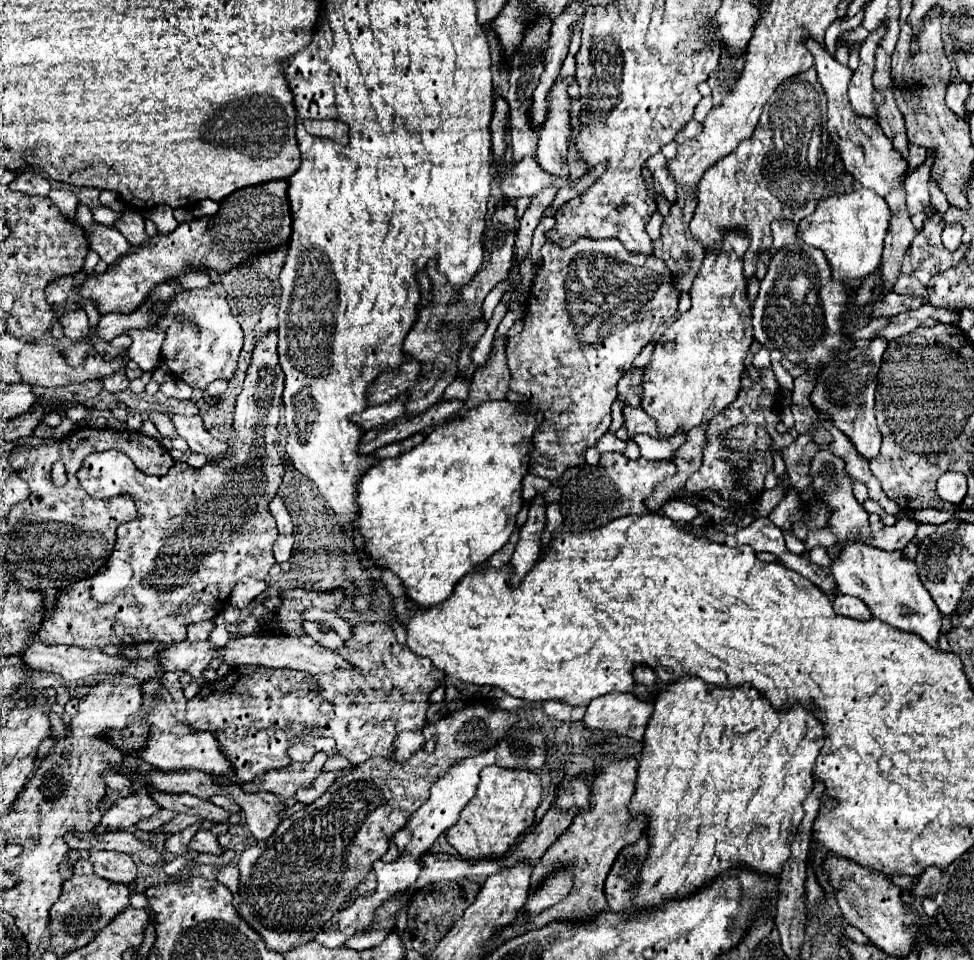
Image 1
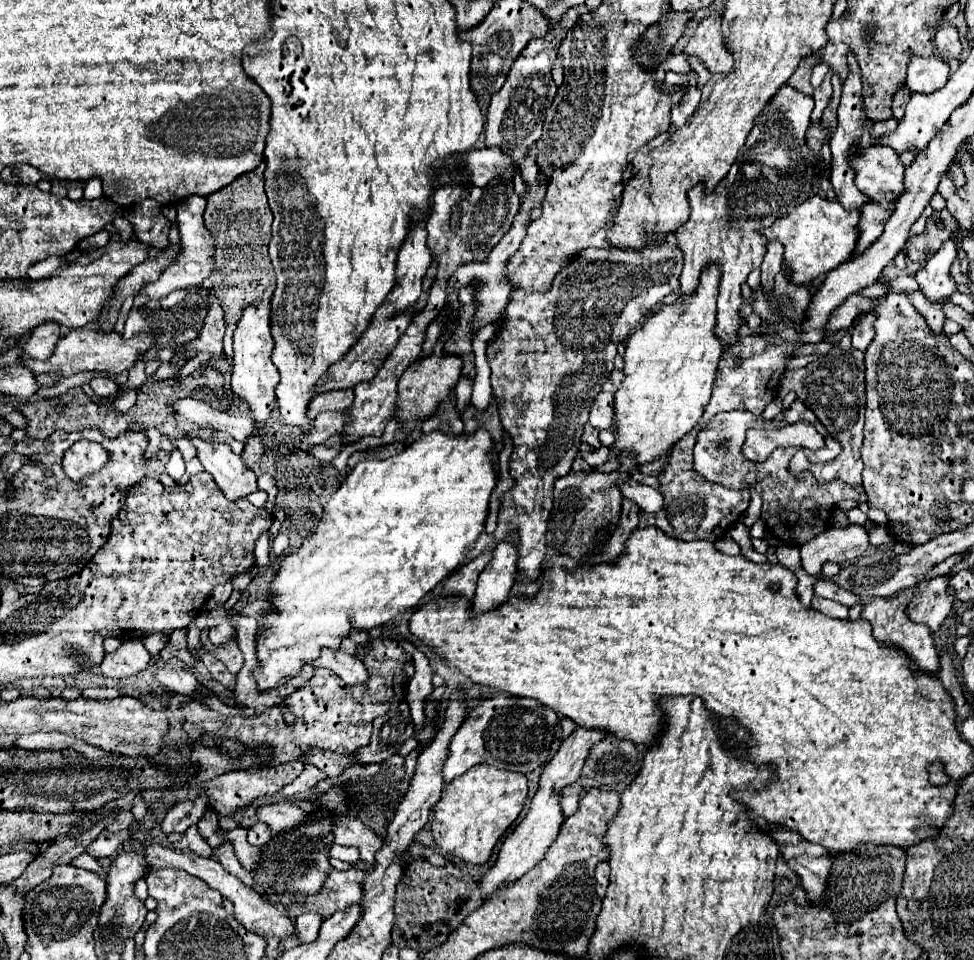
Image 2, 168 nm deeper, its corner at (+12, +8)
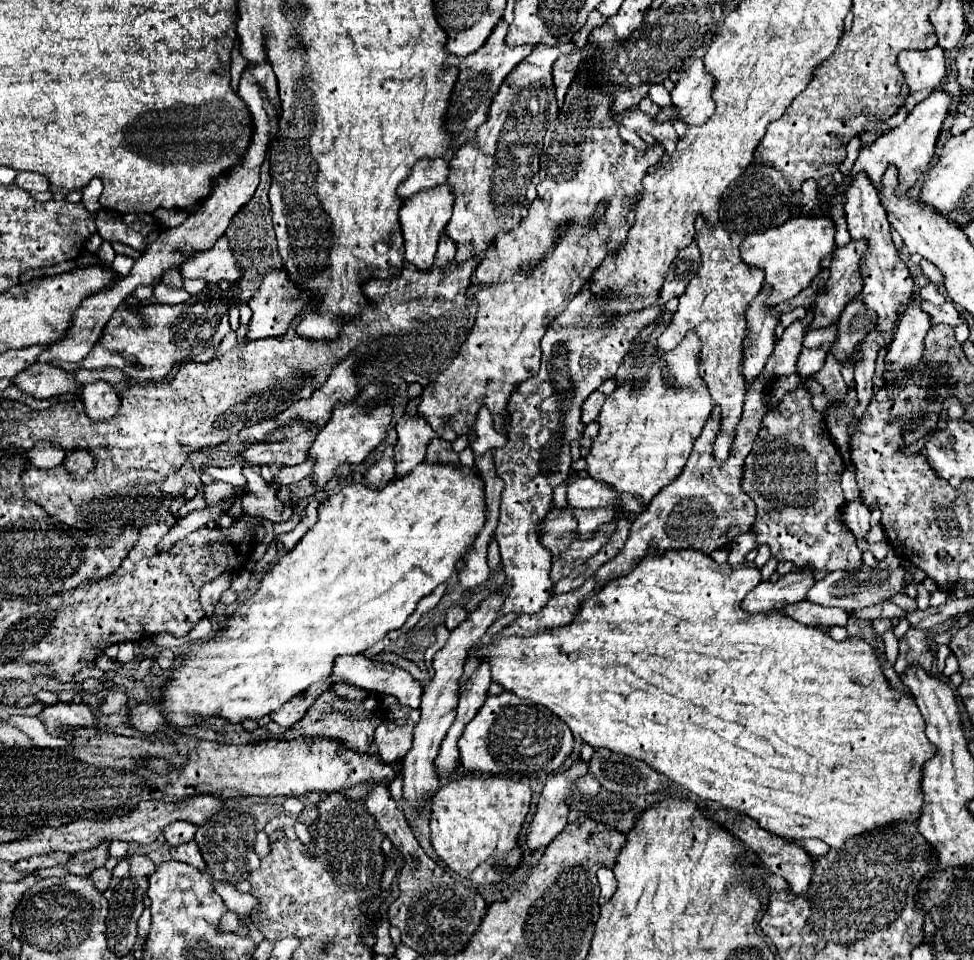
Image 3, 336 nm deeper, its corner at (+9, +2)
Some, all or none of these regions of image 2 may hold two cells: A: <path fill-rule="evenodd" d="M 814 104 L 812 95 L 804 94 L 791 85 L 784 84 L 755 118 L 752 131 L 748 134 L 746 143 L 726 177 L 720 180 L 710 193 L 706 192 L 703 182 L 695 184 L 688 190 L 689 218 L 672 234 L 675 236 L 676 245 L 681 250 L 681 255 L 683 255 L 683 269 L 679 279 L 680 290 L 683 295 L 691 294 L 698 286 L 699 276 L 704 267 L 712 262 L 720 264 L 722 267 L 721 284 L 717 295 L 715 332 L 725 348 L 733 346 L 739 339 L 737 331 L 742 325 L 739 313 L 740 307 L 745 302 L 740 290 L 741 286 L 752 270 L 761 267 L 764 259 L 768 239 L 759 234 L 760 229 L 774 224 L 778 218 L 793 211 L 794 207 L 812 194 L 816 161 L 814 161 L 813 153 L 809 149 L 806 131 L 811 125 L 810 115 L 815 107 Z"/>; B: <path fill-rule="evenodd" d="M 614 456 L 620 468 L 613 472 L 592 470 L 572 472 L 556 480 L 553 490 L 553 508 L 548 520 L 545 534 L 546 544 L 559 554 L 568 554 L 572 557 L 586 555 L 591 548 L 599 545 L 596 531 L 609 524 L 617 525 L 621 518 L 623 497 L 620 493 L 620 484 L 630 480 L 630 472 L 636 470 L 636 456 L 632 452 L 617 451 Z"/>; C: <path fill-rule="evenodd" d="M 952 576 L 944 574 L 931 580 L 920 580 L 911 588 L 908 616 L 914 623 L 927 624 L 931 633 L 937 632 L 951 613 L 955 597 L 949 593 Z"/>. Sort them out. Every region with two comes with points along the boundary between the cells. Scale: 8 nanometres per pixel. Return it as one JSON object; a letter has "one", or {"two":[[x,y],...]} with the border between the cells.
{"A":"one","B":"one","C":"one"}

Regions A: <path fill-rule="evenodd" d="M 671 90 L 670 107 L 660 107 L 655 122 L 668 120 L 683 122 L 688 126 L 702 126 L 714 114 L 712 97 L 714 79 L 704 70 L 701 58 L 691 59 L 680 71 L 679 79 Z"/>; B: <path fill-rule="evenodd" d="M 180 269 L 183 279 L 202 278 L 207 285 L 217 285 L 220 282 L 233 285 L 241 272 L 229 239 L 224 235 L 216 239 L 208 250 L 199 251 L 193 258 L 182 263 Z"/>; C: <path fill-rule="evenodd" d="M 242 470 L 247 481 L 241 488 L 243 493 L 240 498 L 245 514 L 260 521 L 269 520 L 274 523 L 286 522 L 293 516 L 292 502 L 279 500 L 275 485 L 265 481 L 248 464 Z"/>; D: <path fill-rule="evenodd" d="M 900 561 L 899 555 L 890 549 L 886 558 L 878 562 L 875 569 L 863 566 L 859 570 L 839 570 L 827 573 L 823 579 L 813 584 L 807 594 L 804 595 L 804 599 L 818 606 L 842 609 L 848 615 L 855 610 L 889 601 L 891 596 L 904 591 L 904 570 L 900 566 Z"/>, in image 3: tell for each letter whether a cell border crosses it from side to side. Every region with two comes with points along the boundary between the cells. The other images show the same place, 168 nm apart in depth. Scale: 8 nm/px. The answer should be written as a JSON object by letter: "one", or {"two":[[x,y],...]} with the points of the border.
{"A":"one","B":"one","C":"one","D":"one"}

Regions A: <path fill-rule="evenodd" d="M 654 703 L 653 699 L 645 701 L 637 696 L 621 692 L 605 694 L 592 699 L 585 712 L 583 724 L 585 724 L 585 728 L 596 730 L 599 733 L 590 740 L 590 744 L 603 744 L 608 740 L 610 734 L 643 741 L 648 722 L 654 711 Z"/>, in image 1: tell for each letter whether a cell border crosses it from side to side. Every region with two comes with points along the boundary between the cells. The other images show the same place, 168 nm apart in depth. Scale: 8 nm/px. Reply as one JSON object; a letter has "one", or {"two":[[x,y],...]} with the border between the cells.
{"A":"one"}

